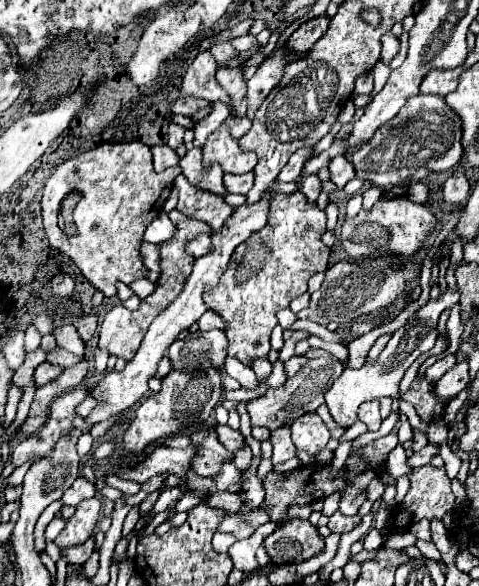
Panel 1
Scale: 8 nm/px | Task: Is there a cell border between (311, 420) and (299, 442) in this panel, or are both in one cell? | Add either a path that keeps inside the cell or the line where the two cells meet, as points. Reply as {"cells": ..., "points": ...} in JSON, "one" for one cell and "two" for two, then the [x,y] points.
{"cells":"one","points":[[304,431]]}

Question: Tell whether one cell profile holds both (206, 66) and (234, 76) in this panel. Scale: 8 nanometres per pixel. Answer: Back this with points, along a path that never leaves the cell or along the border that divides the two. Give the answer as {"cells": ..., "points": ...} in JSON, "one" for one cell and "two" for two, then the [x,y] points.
{"cells":"two","points":[[218,69],[215,75],[216,80],[222,85],[222,88],[230,95],[231,107]]}

